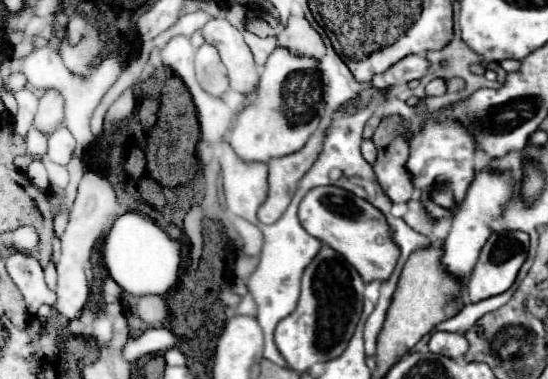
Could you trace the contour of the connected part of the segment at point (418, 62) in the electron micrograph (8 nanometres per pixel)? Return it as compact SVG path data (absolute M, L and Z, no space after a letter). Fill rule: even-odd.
M408 55L408 57L400 59L398 63L394 63L384 73L384 81L386 81L388 87L392 87L392 85L406 85L412 79L422 79L428 71L430 71L430 61L426 61L420 55Z

